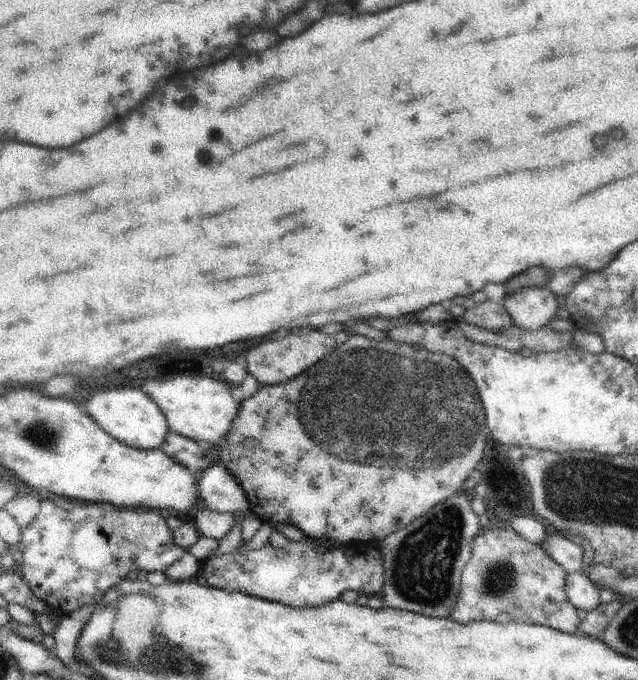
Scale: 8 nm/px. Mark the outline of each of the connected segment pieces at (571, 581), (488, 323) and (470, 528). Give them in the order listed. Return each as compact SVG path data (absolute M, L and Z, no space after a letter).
M573 572L566 576L566 594L577 609L587 613L600 604L600 592L585 572Z
M490 299L478 304L478 306L474 305L472 309L465 310L462 320L480 328L491 329L493 327L492 331L500 331L503 326L506 326L506 330L508 330L514 324L510 314L506 312L502 304L498 304L498 302Z
M463 490L456 496L436 504L412 524L379 542L377 545L382 552L382 566L384 566L384 584L379 596L383 598L383 604L392 608L412 610L424 616L438 616L438 618L448 616L450 608L458 600L461 576L470 560L472 543L480 531L479 516L472 511L466 498L466 491Z

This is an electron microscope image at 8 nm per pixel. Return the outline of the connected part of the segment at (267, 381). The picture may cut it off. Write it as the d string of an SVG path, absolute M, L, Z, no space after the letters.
M310 332L310 334L290 334L280 342L262 342L258 346L258 362L256 362L256 348L252 348L246 356L247 374L253 376L261 387L284 384L306 372L310 366L320 362L324 356L328 356L336 348L336 340L332 336L326 336L322 332Z

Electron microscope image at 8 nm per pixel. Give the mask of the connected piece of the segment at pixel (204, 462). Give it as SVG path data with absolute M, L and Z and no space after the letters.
M169 431L161 446L162 452L174 458L178 464L186 466L190 472L198 474L217 461L217 451L209 445L194 442L175 432Z

